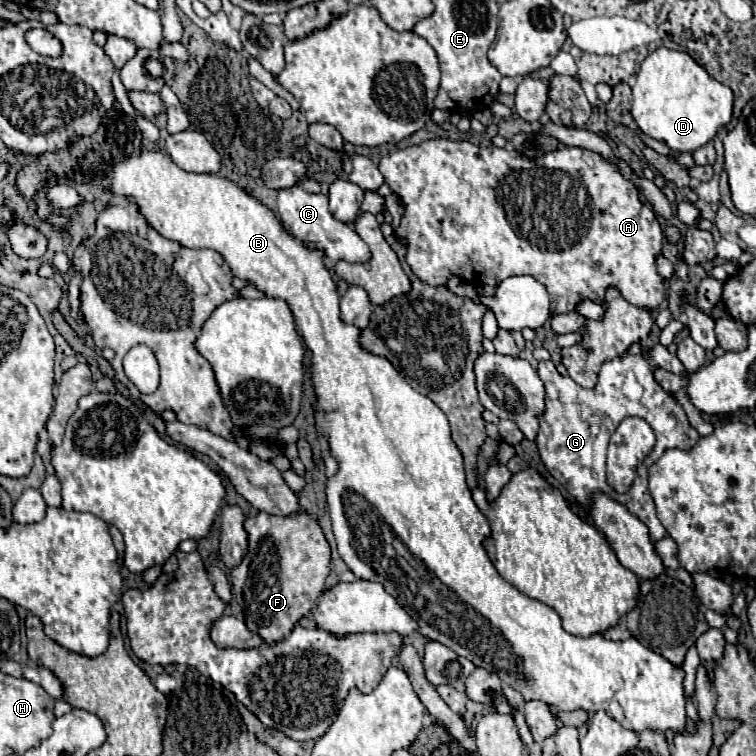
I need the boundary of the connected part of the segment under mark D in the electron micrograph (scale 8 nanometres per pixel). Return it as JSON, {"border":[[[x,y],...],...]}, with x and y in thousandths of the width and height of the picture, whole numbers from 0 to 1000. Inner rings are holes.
{"border":[[[869,63],[851,79],[840,101],[837,159],[856,180],[880,188],[893,201],[917,201],[935,190],[948,177],[948,169],[967,159],[967,146],[967,116],[943,106],[909,69]]]}

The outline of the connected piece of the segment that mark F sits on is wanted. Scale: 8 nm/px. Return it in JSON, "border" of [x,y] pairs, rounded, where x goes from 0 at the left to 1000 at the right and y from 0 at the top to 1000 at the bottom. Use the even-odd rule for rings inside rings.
{"border":[[[406,675],[390,677],[385,683],[364,683],[353,677],[343,677],[340,683],[324,685],[324,701],[329,706],[329,728],[321,735],[321,743],[306,754],[306,778],[308,788],[324,810],[324,823],[329,833],[340,836],[351,849],[369,849],[380,836],[388,833],[396,817],[406,815],[414,799],[422,794],[430,780],[430,765],[438,757],[438,728],[425,693],[417,680]]]}

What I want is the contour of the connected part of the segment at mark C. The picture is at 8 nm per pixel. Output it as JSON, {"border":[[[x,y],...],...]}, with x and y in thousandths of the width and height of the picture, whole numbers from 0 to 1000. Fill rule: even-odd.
{"border":[[[390,243],[385,249],[372,249],[366,259],[366,275],[369,288],[377,296],[377,302],[401,317],[409,328],[422,328],[430,333],[430,349],[440,352],[446,344],[456,347],[485,347],[491,333],[488,325],[475,315],[470,302],[464,296],[456,296],[446,291],[435,278],[435,262],[422,257],[409,257],[398,249],[398,243]]]}

